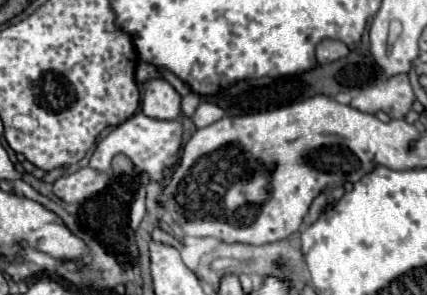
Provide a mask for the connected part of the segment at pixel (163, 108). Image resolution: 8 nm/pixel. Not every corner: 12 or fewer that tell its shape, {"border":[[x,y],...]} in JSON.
{"border":[[163,79],[145,85],[141,111],[159,121],[181,117],[181,97]]}

